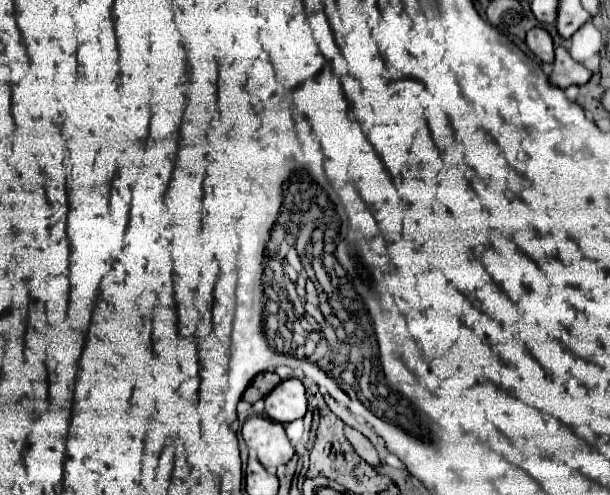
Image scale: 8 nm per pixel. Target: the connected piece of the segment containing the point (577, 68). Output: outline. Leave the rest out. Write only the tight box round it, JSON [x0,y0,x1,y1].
[551,47,591,89]

